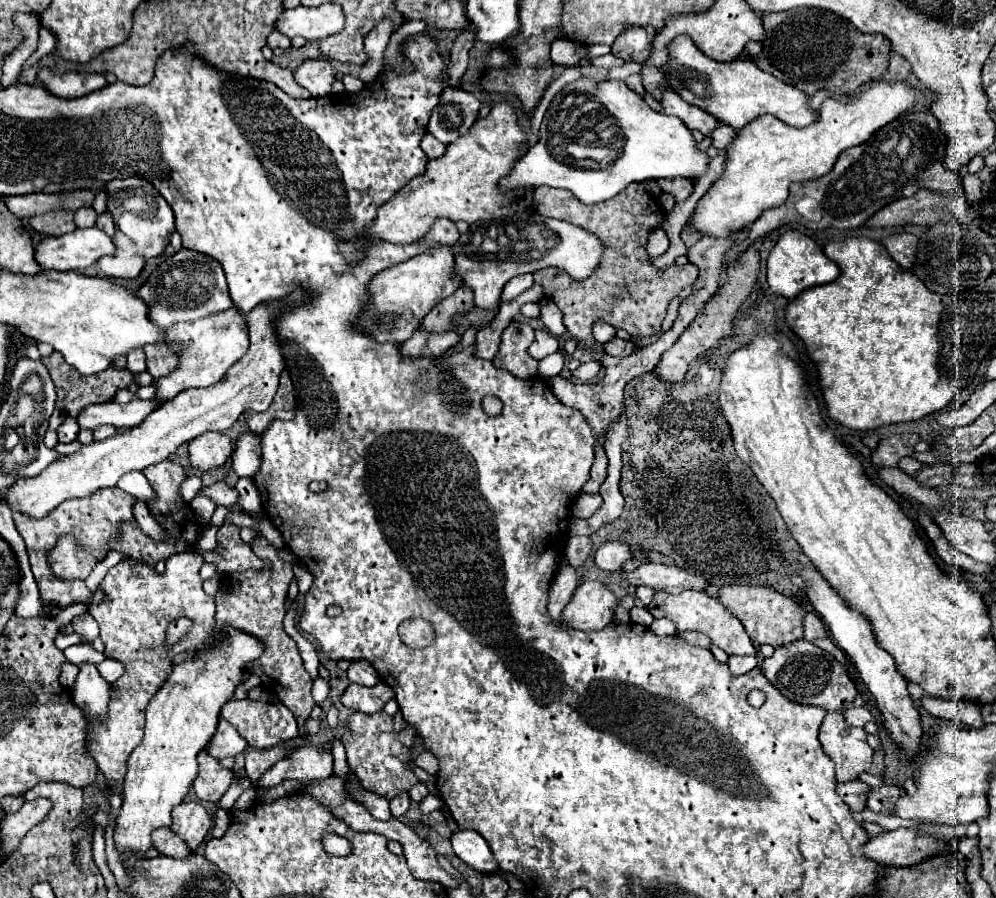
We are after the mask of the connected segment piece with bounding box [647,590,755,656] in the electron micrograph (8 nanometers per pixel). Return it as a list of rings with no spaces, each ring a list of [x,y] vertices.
[[[685,590],[681,594],[669,594],[669,592],[655,592],[651,604],[647,606],[649,612],[655,618],[669,618],[677,624],[677,630],[697,630],[703,632],[711,638],[711,642],[715,646],[719,646],[721,650],[725,650],[729,656],[733,654],[755,654],[755,646],[751,642],[751,638],[747,636],[743,624],[733,618],[733,614],[729,614],[713,596],[709,596],[707,592],[697,592],[697,590]]]

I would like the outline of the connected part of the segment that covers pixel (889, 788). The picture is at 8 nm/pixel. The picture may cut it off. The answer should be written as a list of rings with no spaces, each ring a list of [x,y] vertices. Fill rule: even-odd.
[[[883,784],[879,788],[871,788],[867,794],[867,806],[873,812],[889,812],[889,808],[893,808],[899,794],[901,788],[895,784]]]

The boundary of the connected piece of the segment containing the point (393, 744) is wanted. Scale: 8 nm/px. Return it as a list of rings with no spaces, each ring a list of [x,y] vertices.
[[[355,712],[349,718],[349,726],[343,734],[343,744],[347,750],[347,762],[349,768],[357,774],[361,786],[369,792],[375,792],[387,800],[397,796],[403,790],[409,790],[417,778],[413,772],[409,772],[403,762],[395,754],[407,754],[405,750],[411,750],[411,742],[415,740],[415,730],[407,726],[403,732],[393,732],[393,718],[385,712],[373,716],[373,714],[361,714]]]

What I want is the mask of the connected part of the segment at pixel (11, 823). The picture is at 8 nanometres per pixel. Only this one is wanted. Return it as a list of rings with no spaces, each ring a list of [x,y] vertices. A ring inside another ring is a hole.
[[[35,798],[31,802],[25,802],[23,808],[15,814],[7,814],[1,820],[1,826],[5,828],[5,848],[7,852],[13,852],[25,832],[29,832],[35,824],[39,824],[49,810],[53,808],[53,802],[49,798]]]

